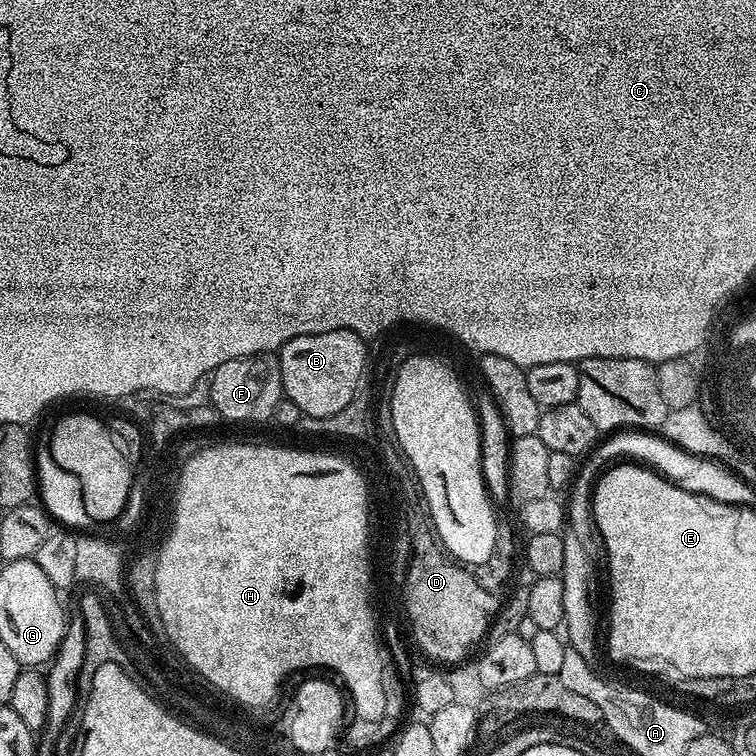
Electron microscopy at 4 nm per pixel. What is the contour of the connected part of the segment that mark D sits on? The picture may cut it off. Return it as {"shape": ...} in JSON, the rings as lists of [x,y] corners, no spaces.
{"shape":[[[420,528],[420,548],[416,548],[416,568],[412,568],[412,620],[416,620],[416,635],[420,636],[415,647],[424,651],[432,660],[441,660],[447,666],[467,661],[472,647],[489,635],[492,621],[500,610],[497,593],[482,590],[475,575],[461,566],[444,551],[439,536],[428,540],[428,532]]]}

